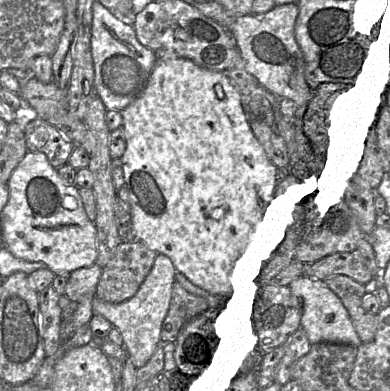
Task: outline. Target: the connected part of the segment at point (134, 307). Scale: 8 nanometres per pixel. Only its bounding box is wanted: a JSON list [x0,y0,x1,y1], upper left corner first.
[93,254,177,368]

